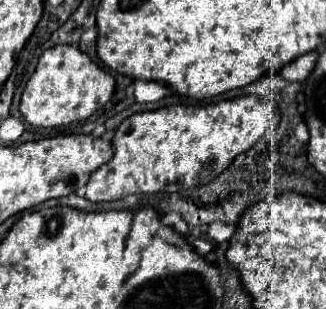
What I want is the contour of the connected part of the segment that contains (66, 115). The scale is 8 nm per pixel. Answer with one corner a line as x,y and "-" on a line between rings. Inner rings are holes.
55,45
39,57
37,69
23,91
19,109
33,127
61,127
93,115
113,97
113,91
115,77
99,67
87,53
75,45

